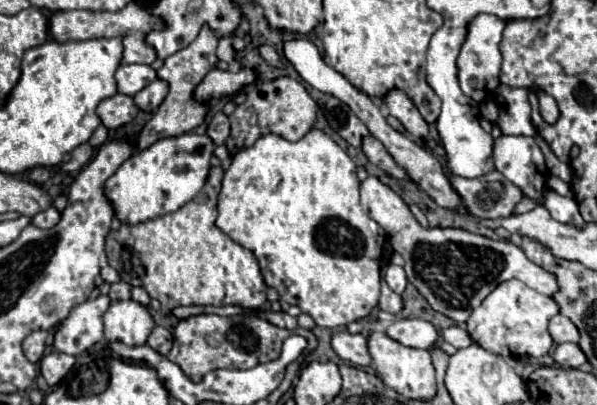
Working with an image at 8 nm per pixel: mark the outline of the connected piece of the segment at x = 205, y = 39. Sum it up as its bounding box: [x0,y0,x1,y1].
[133,25,217,151]

